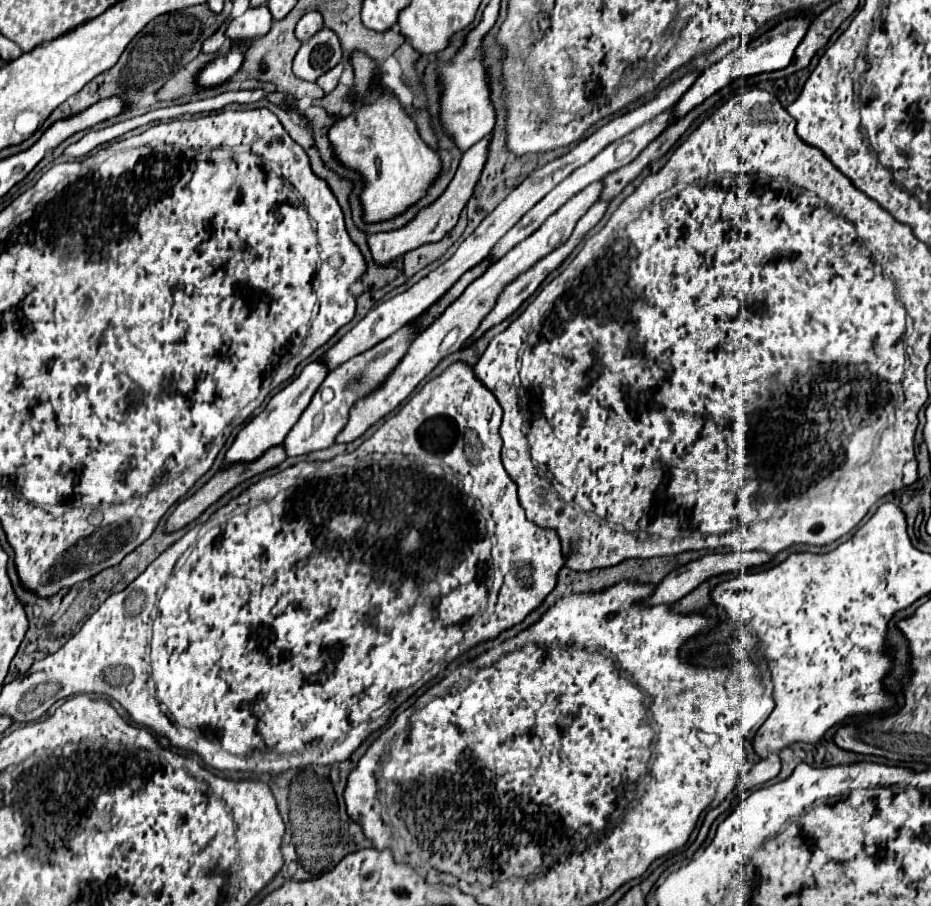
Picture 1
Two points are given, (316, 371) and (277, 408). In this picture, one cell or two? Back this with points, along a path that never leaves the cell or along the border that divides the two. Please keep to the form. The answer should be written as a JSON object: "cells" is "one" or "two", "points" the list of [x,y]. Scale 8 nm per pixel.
{"cells":"one","points":[[297,388]]}

